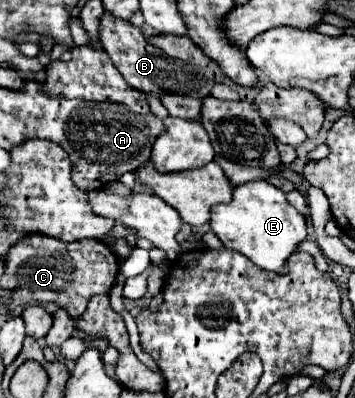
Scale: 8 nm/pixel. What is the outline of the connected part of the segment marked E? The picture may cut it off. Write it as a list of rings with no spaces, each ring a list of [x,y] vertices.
[[[266,180],[246,182],[234,188],[228,204],[216,204],[210,210],[210,228],[230,250],[248,256],[258,268],[270,272],[284,272],[284,262],[292,250],[306,240],[306,218],[288,204],[286,194]]]

